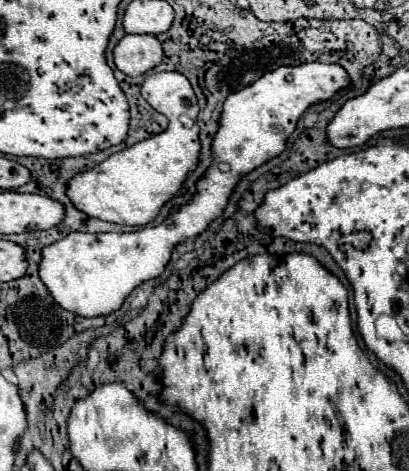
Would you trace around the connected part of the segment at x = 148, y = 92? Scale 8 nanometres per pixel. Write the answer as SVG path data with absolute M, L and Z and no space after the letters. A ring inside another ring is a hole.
M180 72L150 74L142 84L142 96L146 98L146 102L156 102L156 110L168 116L170 124L164 132L120 152L114 152L102 164L86 172L78 172L68 182L66 196L70 198L74 208L84 212L86 216L122 226L144 226L158 216L164 202L180 194L186 174L198 164L198 104L186 76L182 76Z

